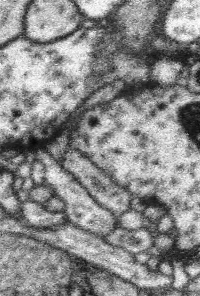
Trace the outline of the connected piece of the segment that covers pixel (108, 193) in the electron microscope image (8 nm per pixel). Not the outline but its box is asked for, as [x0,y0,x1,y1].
[59,147,133,218]

